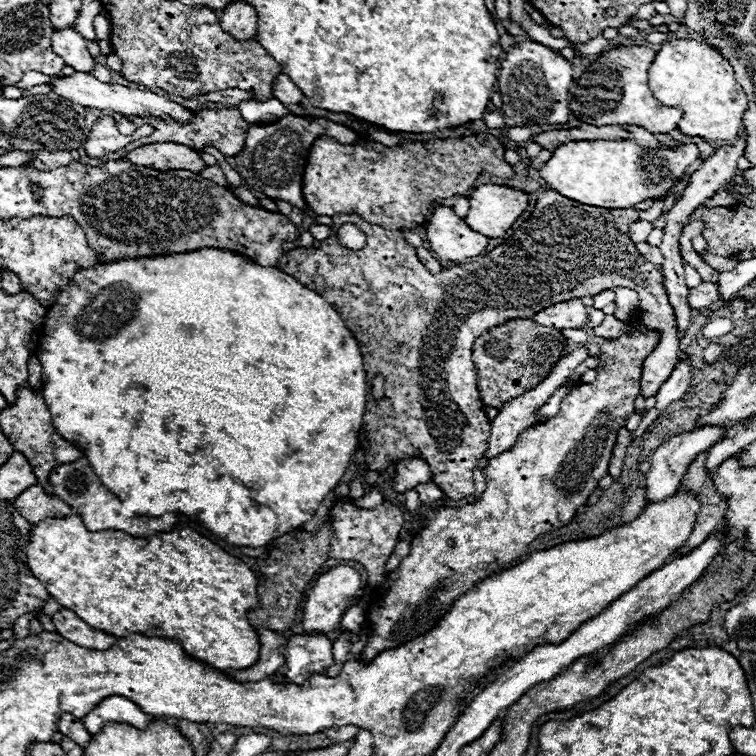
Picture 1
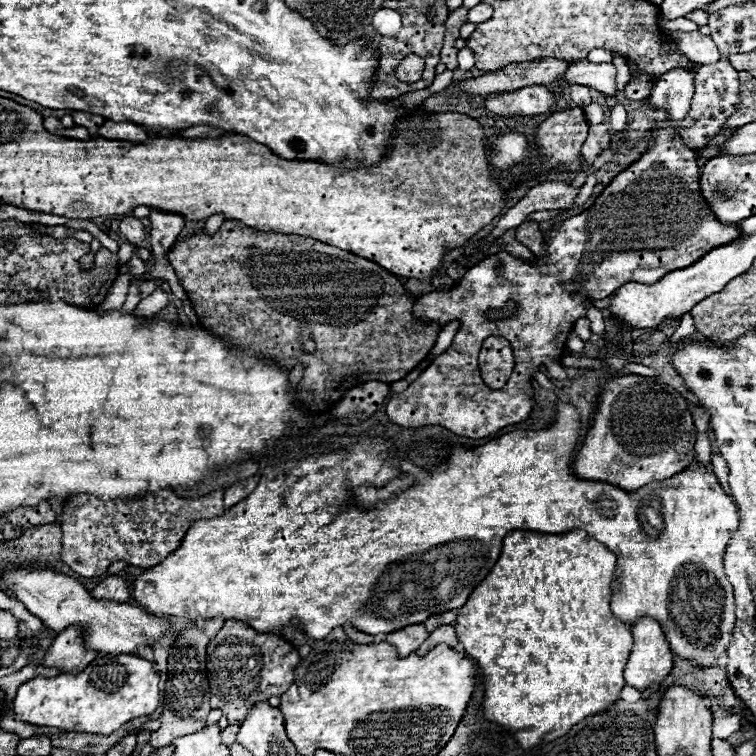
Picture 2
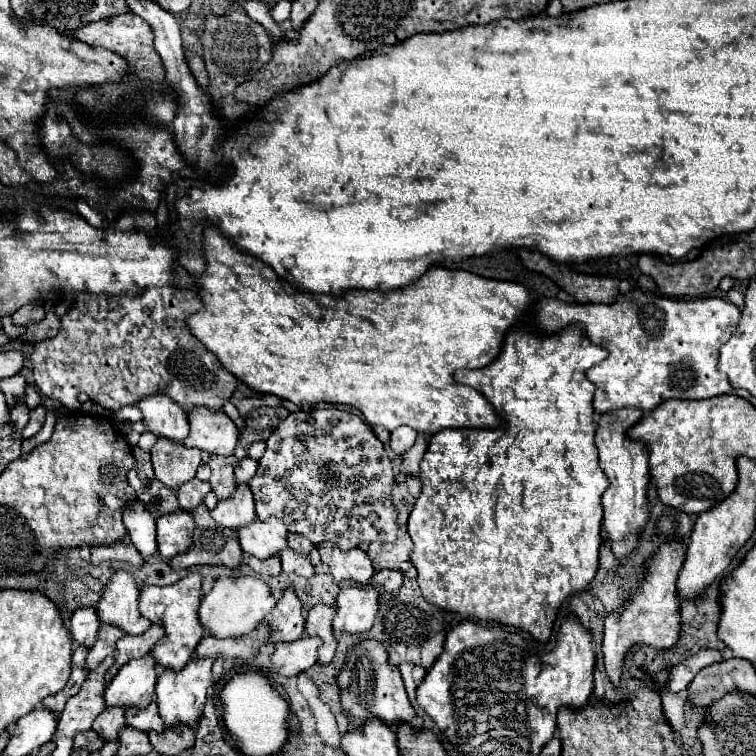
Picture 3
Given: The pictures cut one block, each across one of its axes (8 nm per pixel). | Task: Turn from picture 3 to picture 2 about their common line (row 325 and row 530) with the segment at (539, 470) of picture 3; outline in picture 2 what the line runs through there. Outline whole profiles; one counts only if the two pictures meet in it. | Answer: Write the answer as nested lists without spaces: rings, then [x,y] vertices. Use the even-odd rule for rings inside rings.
[[[514,530],[504,538],[502,554],[492,572],[458,610],[454,628],[464,654],[480,668],[484,718],[506,726],[522,748],[564,736],[574,724],[610,708],[620,698],[622,670],[634,640],[630,626],[616,620],[610,610],[614,572],[616,556],[582,530],[566,534]]]

